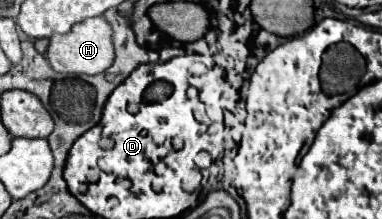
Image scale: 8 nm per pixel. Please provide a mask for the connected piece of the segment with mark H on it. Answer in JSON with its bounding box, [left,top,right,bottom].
[45,16,113,74]

